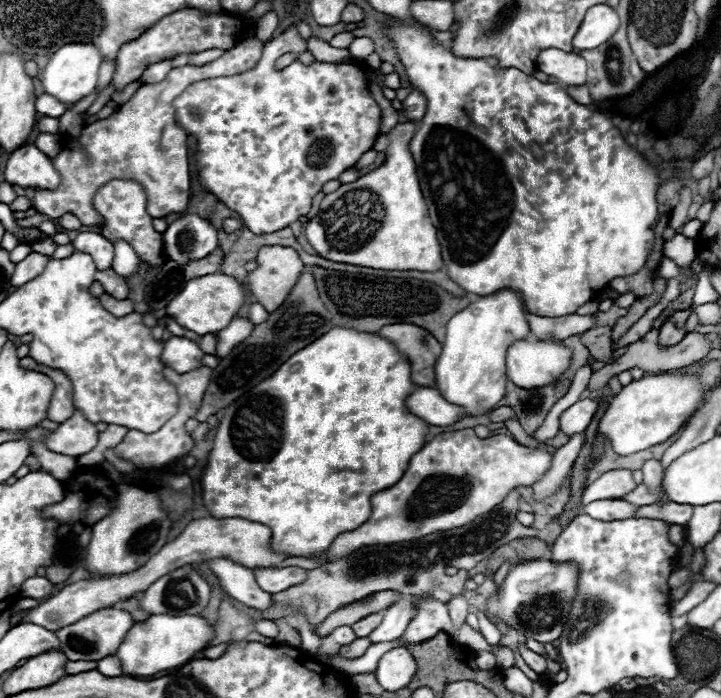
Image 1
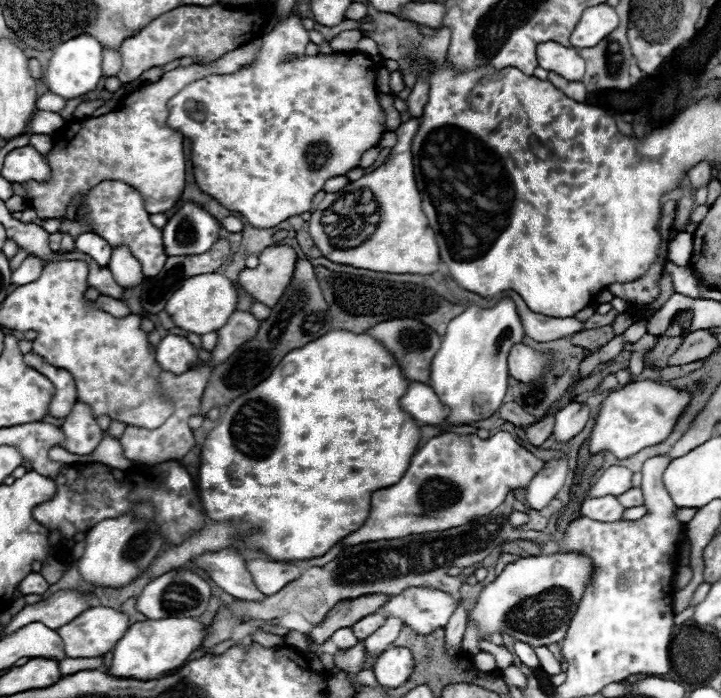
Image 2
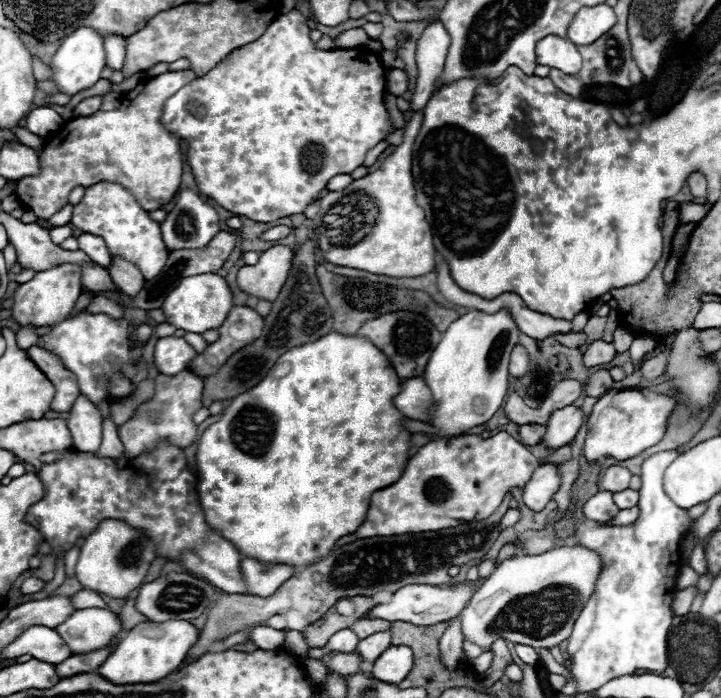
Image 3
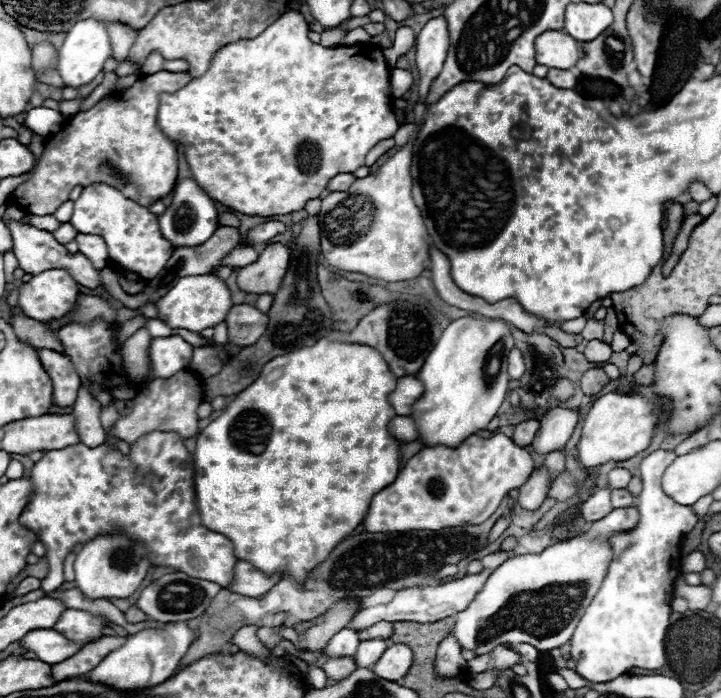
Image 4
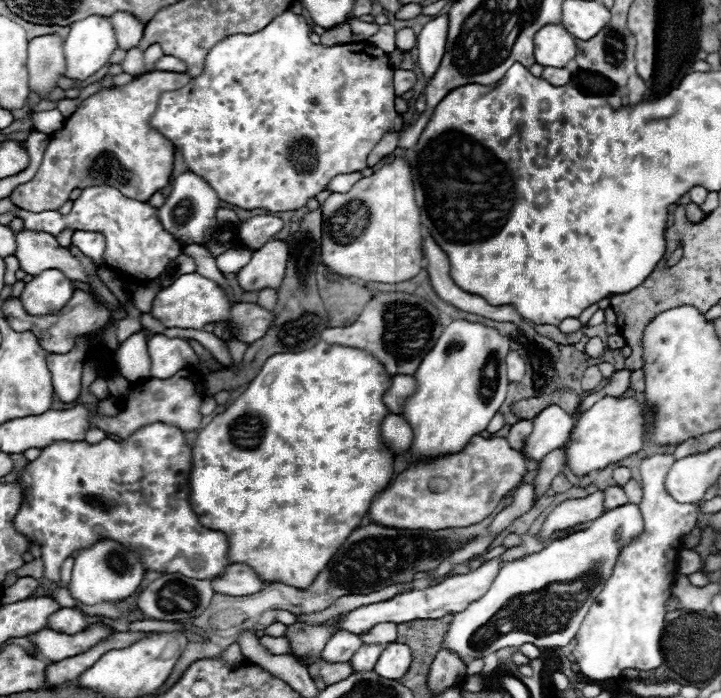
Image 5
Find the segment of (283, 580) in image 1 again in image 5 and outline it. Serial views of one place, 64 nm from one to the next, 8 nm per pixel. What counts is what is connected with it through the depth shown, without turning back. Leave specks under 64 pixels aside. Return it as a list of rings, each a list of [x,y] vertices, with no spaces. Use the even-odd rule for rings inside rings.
[[[230,564],[226,568],[226,576],[212,580],[212,586],[216,592],[222,592],[222,594],[250,596],[264,590],[268,582],[260,580],[258,574],[254,574],[254,570],[250,570],[250,566],[246,564]]]

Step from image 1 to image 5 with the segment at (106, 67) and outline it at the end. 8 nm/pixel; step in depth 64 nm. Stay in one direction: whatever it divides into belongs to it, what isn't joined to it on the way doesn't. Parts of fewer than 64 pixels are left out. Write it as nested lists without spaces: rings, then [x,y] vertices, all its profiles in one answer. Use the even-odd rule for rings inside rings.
[[[118,12],[110,18],[110,22],[114,26],[114,34],[116,34],[116,42],[118,42],[120,50],[128,52],[130,48],[134,48],[140,42],[142,32],[144,32],[144,24],[140,24],[134,16]]]

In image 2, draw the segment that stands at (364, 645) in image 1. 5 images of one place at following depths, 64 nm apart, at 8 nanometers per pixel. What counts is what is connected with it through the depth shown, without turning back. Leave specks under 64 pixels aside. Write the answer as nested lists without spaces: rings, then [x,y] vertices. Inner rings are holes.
[[[358,640],[358,644],[352,646],[350,650],[338,650],[334,654],[334,664],[336,664],[338,670],[348,672],[350,676],[356,676],[362,670],[362,662],[364,662],[364,656],[366,656],[362,642],[364,640]]]

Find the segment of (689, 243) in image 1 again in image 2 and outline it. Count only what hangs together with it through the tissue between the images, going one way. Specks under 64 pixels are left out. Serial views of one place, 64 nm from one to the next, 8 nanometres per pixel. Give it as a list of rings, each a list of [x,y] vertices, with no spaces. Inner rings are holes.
[[[676,236],[668,242],[668,260],[676,266],[688,266],[692,258],[692,236]]]

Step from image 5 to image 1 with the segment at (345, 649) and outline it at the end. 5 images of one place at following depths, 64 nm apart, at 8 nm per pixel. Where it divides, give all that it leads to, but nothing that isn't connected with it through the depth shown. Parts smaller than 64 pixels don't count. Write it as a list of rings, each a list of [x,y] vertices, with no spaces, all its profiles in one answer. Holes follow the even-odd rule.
[[[340,626],[340,628],[336,628],[330,636],[332,636],[334,642],[340,644],[340,646],[346,646],[346,644],[350,644],[350,642],[356,640],[356,634],[354,634],[354,630],[352,630],[350,626]]]

